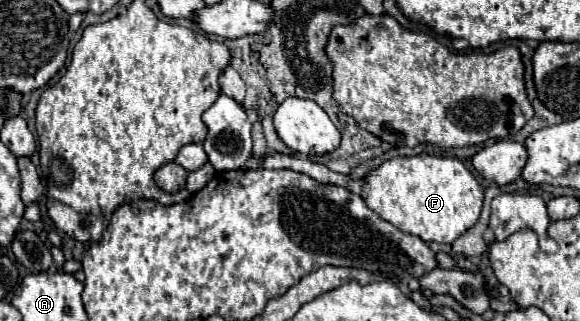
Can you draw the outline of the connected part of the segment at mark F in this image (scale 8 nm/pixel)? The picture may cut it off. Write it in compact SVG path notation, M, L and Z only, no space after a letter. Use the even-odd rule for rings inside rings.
M395 157L365 177L361 197L393 227L421 237L425 243L453 243L471 229L483 205L483 185L455 157Z

